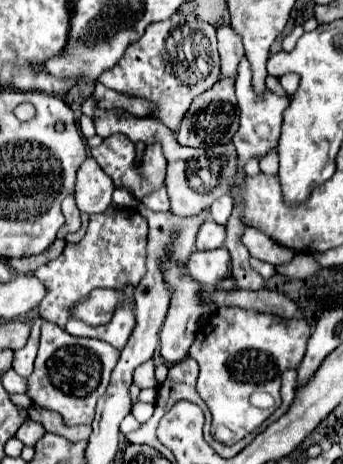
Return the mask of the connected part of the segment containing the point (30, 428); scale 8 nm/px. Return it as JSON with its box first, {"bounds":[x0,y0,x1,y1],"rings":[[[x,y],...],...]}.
{"bounds":[16,419,46,447],"rings":[[[26,419],[26,421],[22,423],[22,427],[18,429],[16,437],[18,437],[24,445],[34,447],[34,443],[36,443],[44,433],[46,433],[46,431],[44,431],[44,427],[42,427],[40,423],[36,423],[36,421],[32,421],[32,419]]]}

